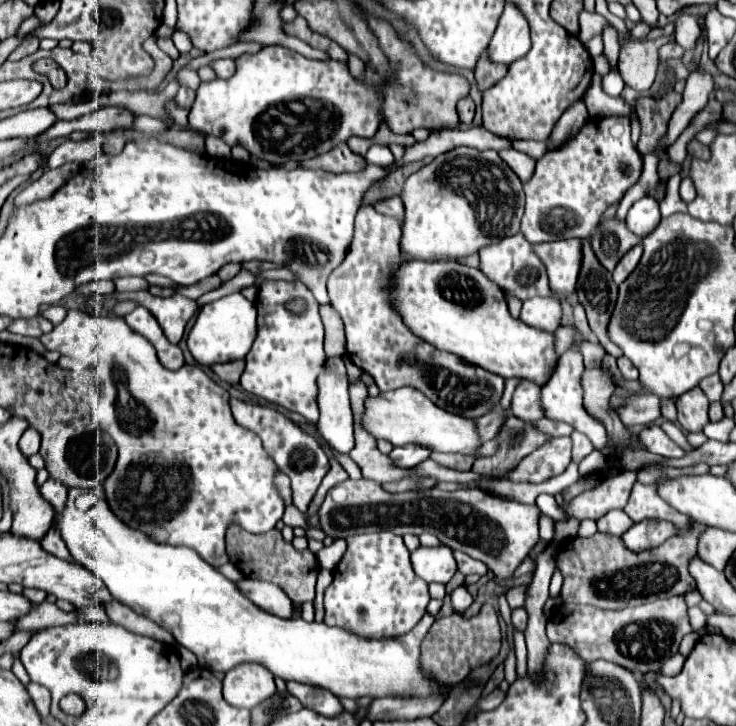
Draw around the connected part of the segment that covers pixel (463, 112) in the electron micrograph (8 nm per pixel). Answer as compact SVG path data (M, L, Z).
M462 98L460 102L458 102L458 116L460 116L460 122L464 122L464 124L470 124L472 122L472 118L474 118L474 102L472 102L472 98Z

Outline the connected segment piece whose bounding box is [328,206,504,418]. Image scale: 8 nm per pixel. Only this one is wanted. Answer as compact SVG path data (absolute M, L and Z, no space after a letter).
M362 206L358 210L350 252L328 278L330 304L340 314L346 330L346 356L374 378L380 392L410 384L448 412L462 414L464 418L484 416L498 406L504 392L504 378L482 370L456 354L442 352L408 330L392 304L394 272L398 272L398 264L402 262L398 240L398 218L378 214L372 206Z

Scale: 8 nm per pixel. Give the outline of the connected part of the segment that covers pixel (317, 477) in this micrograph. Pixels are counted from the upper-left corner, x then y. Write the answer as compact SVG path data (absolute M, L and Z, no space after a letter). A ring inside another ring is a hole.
M230 398L230 408L234 414L234 420L252 430L254 434L258 434L262 438L262 444L266 448L266 452L274 458L274 462L280 466L280 470L292 480L292 502L300 512L308 510L308 504L312 502L322 478L326 476L326 472L330 470L330 462L324 454L324 450L320 448L320 444L304 434L288 416L284 416L282 412L278 412L272 406L262 406L262 404L252 404L252 402L244 402L238 398ZM296 452L304 452L304 454L296 454Z

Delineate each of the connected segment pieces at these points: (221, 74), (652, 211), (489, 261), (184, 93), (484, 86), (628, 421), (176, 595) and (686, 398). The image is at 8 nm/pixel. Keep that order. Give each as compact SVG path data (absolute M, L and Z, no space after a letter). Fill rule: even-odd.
M222 58L222 60L214 60L212 62L214 72L218 74L218 78L230 78L236 70L236 60L234 58Z
M650 196L646 198L640 198L632 204L632 208L628 210L628 216L626 216L626 222L628 222L628 228L638 234L638 236L646 236L648 232L652 232L658 222L660 222L660 210L658 210L658 202Z
M520 232L516 236L502 240L500 244L482 248L480 270L492 282L496 282L504 290L504 294L514 294L520 300L526 300L526 298L532 298L532 296L550 296L546 266L542 264L542 260L538 260L538 256L532 252L530 242L526 242Z
M180 86L180 90L178 90L178 94L176 94L174 102L176 102L176 106L180 106L180 108L184 108L184 110L190 110L190 106L192 106L194 98L196 98L196 94L194 94L192 90L188 90L188 88Z
M486 52L482 54L482 58L480 58L480 62L478 62L478 68L474 70L474 76L476 76L476 86L478 86L478 90L480 92L484 92L484 90L488 90L488 88L492 88L498 80L502 80L504 76L506 76L506 68L502 66L502 64L490 64L488 60L486 60Z
M632 394L616 412L624 426L648 426L660 418L660 398L654 394Z
M70 488L68 490L68 504L60 518L60 534L72 554L72 558L94 572L102 582L106 582L106 588L110 594L134 608L136 614L146 616L166 628L178 644L192 650L200 662L200 666L210 668L214 672L228 672L230 668L244 664L244 662L256 662L268 668L274 676L290 682L302 682L312 684L324 690L330 690L338 698L426 698L442 688L446 694L452 686L442 684L436 680L434 672L426 670L420 662L420 646L430 630L434 618L424 614L424 618L404 636L398 638L364 638L350 630L342 630L338 626L328 626L324 622L306 622L302 618L284 620L274 614L268 614L260 608L256 608L254 602L250 602L242 592L238 592L238 586L222 576L216 568L206 564L198 552L186 546L170 546L170 544L158 544L150 540L148 536L142 536L140 530L132 530L126 524L122 524L110 508L88 508L80 510L76 508L76 498L84 494L84 488Z
M700 386L676 398L678 422L686 432L700 432L708 422L708 398Z

